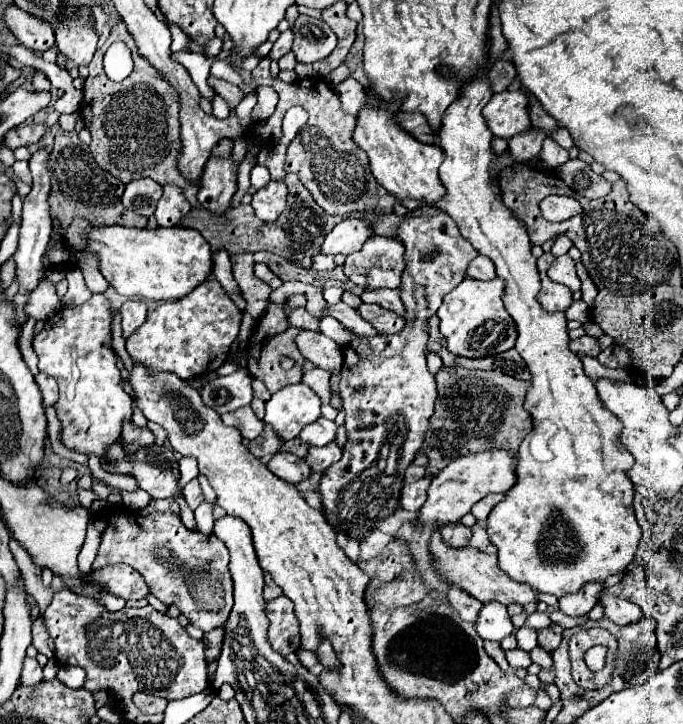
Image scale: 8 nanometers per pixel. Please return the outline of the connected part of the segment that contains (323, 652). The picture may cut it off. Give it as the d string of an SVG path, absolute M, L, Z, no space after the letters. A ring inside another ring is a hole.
M323 642L323 644L319 646L317 656L319 656L319 662L321 662L323 666L327 666L327 668L335 668L335 666L337 666L337 658L333 656L333 650L331 650L329 642Z

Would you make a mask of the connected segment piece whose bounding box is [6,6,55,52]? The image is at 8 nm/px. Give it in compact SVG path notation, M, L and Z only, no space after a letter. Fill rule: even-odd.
M15 6L13 14L9 14L9 18L6 18L6 25L12 32L15 32L19 42L25 44L27 48L39 50L39 52L45 52L47 48L51 48L55 44L55 34L53 34L51 26L23 10L21 10L23 20L17 18L17 8Z

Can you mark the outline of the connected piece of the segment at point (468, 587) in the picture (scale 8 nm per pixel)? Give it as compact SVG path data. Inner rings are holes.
M435 532L431 538L431 554L435 556L435 568L447 576L453 584L461 586L465 592L469 592L473 598L477 598L483 604L489 602L499 602L503 606L509 604L529 604L529 602L539 602L537 598L537 590L533 590L531 586L525 586L523 582L513 582L513 578L509 578L499 566L497 566L497 556L495 554L487 554L487 552L479 552L475 548L461 548L455 550L451 546L447 546L441 540L441 534Z

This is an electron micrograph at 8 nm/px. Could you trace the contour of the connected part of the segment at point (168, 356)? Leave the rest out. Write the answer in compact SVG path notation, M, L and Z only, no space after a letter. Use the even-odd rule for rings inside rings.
M207 280L197 286L187 298L157 306L129 338L127 352L135 362L149 366L153 372L169 370L189 380L217 372L229 358L229 348L235 342L241 326L239 308L227 296L217 280Z

